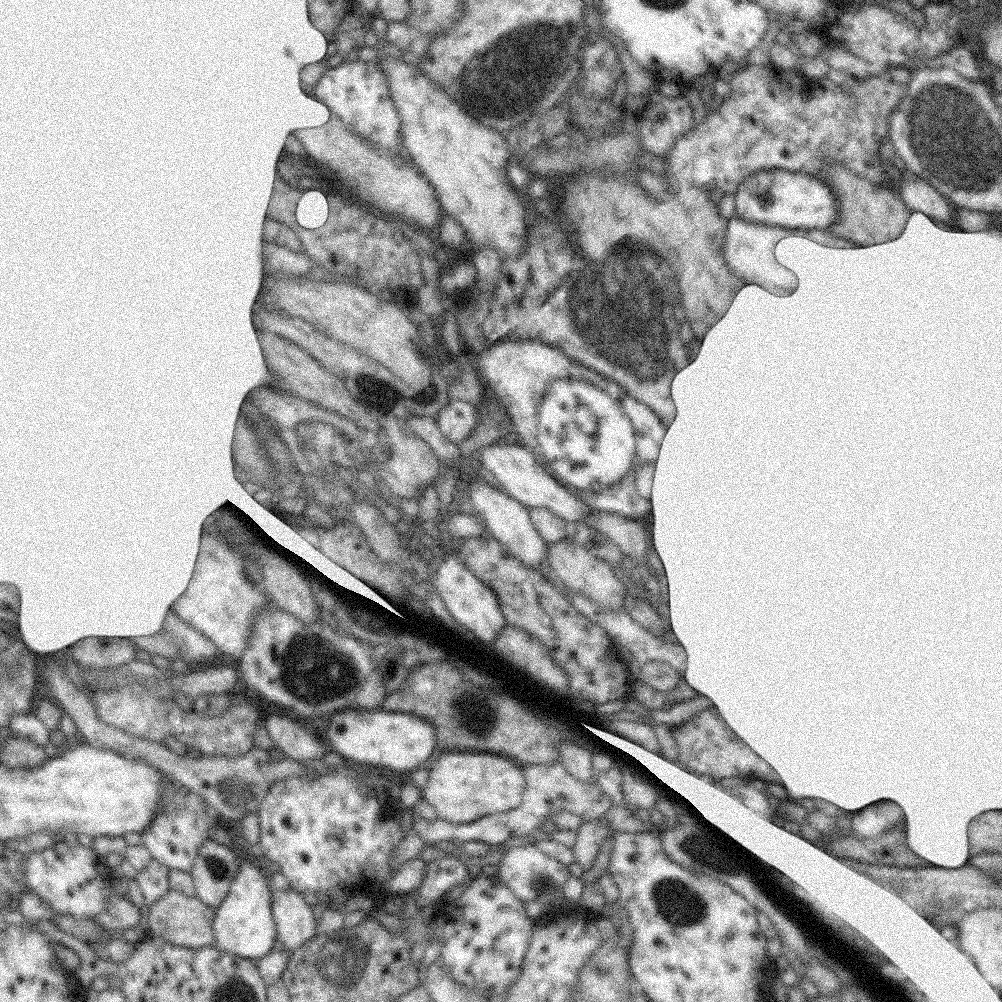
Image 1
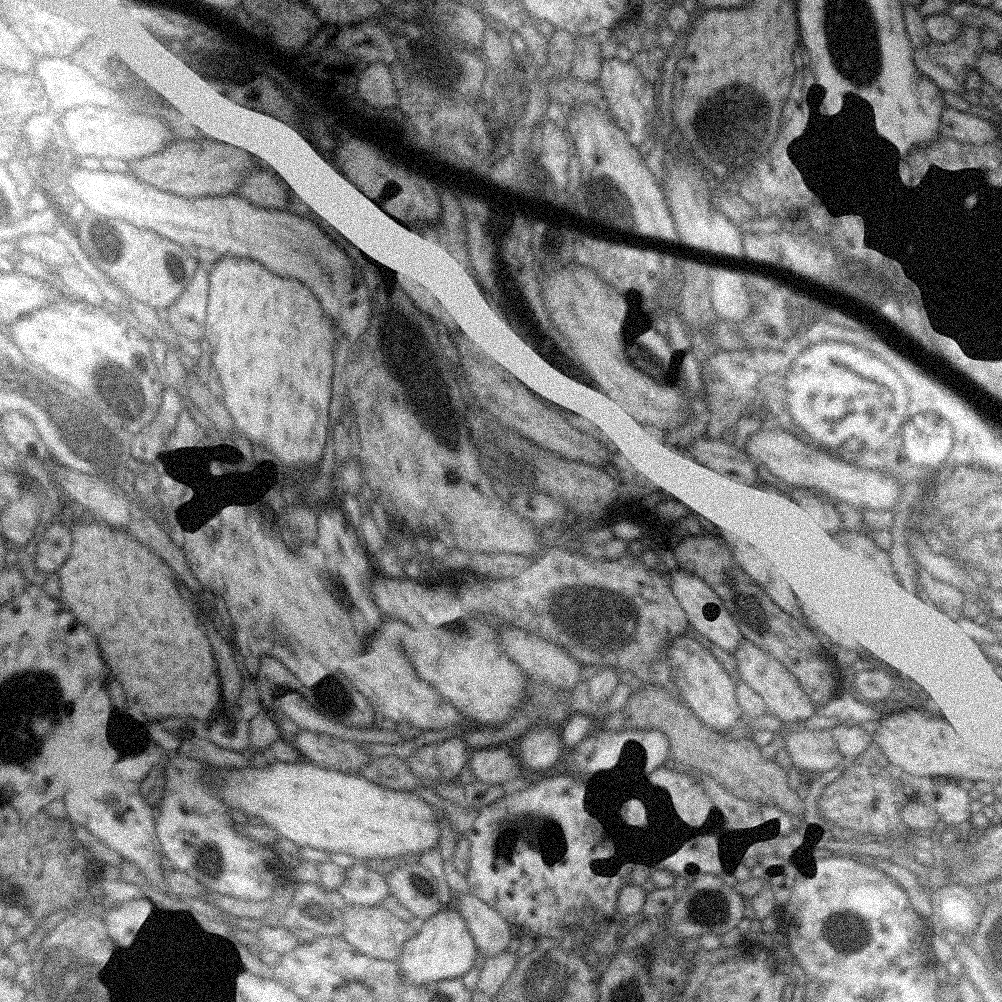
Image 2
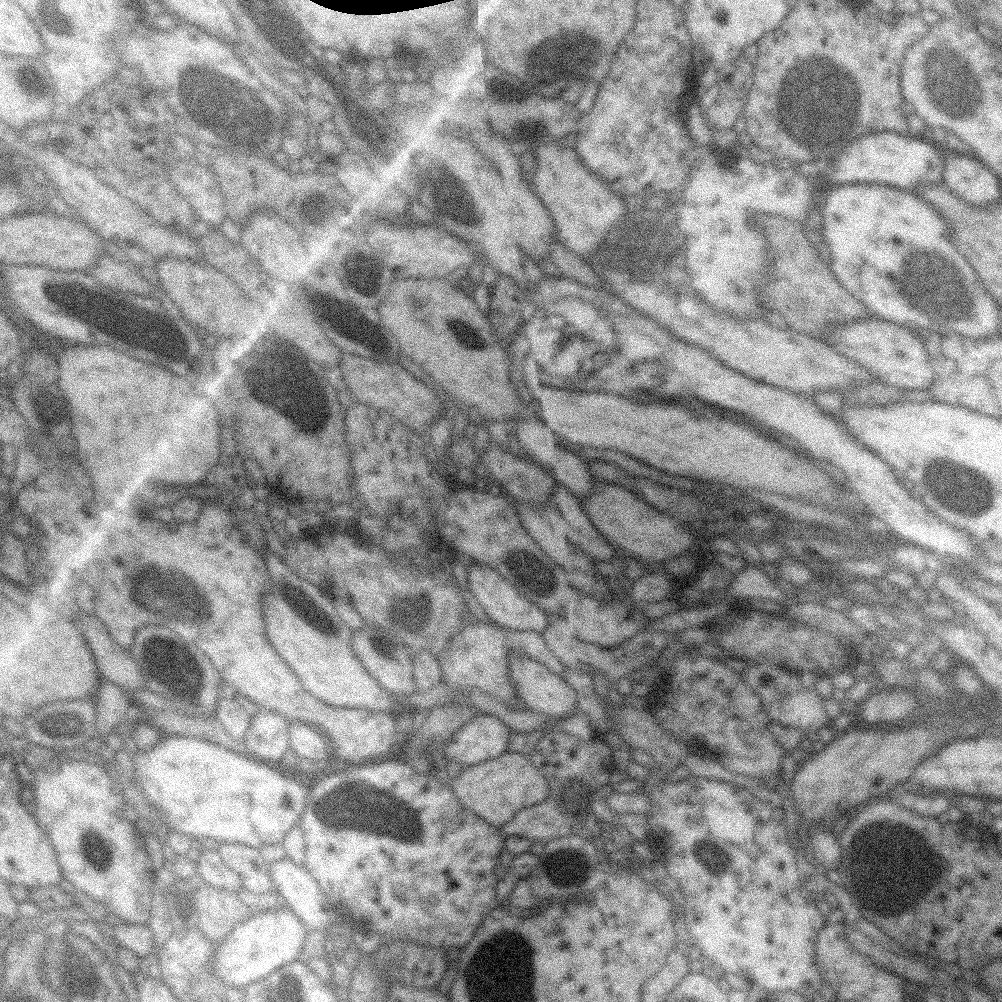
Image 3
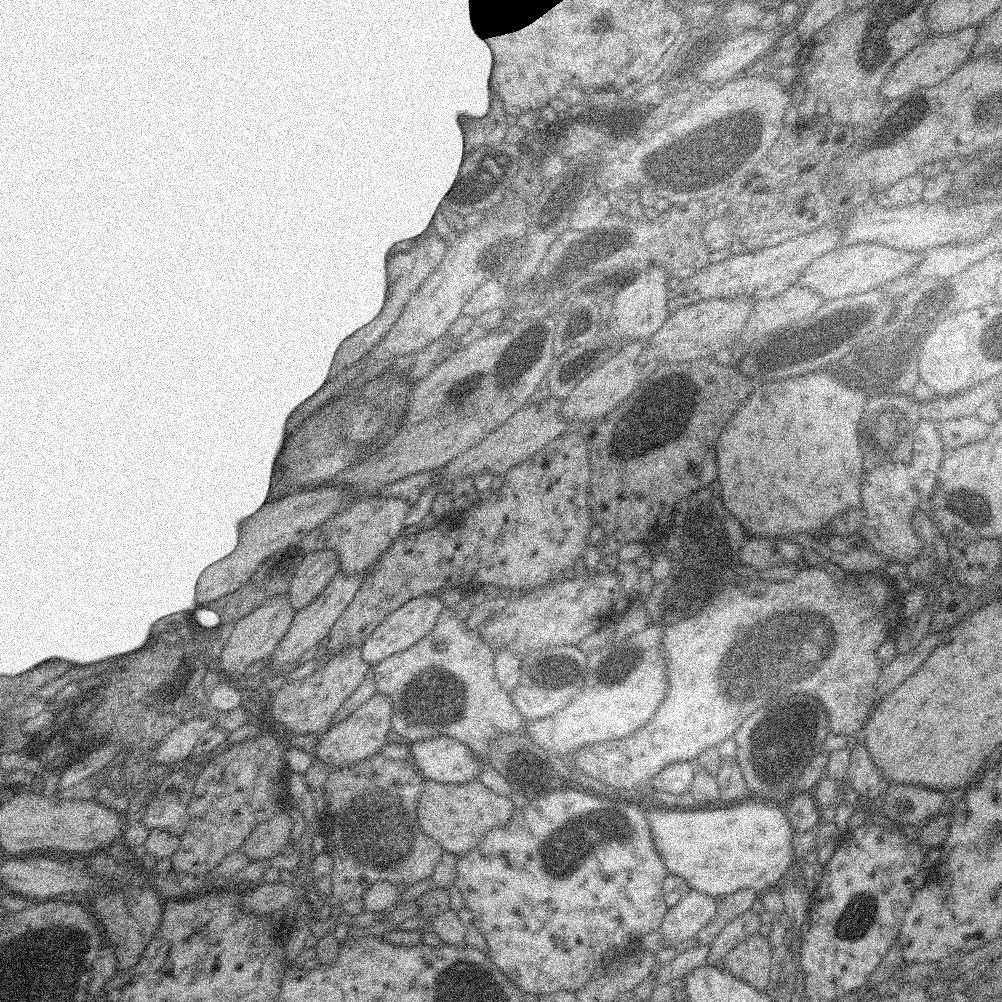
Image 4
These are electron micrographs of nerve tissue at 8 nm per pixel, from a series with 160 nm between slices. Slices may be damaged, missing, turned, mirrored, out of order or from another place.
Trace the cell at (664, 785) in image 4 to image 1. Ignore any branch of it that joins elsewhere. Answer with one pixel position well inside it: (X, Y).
(295, 741)

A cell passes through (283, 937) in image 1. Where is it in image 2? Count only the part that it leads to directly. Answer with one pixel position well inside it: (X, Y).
(493, 935)

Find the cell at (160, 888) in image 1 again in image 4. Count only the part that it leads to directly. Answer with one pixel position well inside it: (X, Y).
(737, 930)

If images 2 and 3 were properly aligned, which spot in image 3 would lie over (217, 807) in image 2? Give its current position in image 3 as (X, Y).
(94, 816)

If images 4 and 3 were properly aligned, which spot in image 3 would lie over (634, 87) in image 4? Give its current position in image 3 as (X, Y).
(326, 45)

